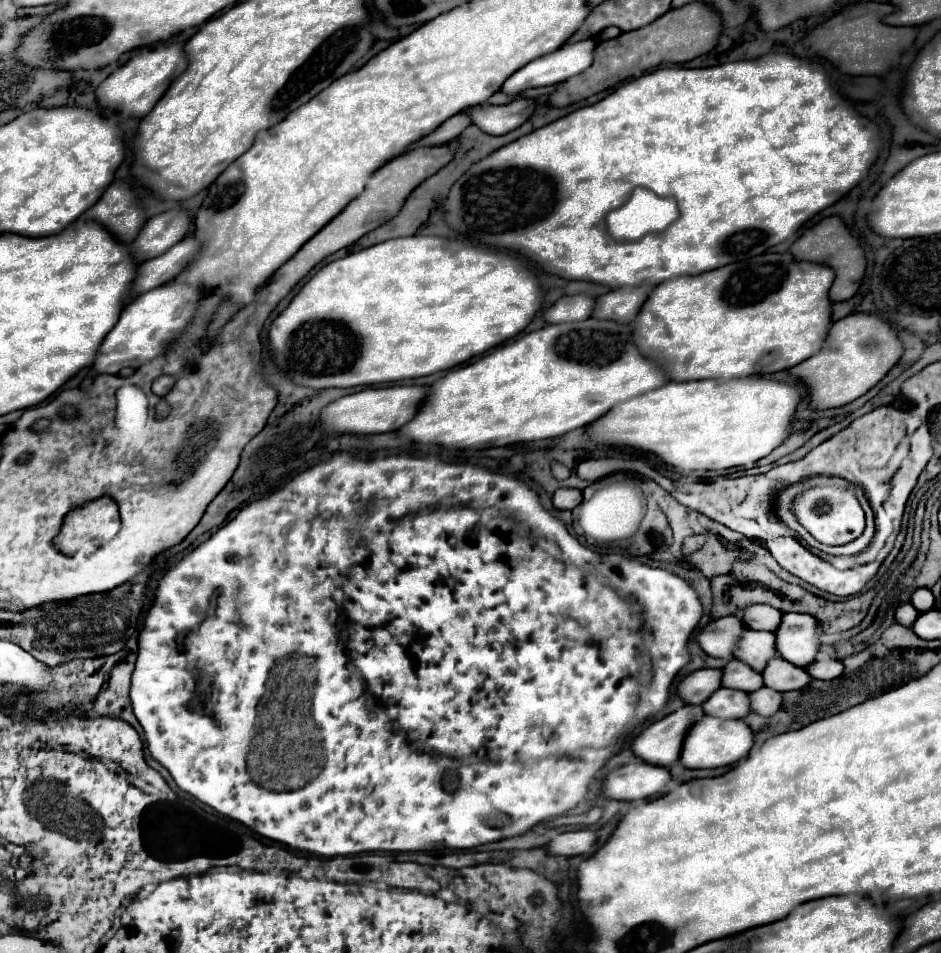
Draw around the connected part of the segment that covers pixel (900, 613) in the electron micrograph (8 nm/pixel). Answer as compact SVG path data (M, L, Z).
M904 602L904 604L898 604L898 606L896 606L894 618L896 618L898 624L904 624L904 626L910 628L910 626L914 624L916 616L918 616L918 610L916 610L910 602Z

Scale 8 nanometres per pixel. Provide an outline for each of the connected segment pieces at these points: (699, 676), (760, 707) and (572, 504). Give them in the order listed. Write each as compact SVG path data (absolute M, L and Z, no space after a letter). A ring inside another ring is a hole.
M696 670L680 680L678 696L684 700L684 704L698 706L708 700L710 694L720 686L720 670Z
M762 686L756 692L750 692L748 698L750 698L752 712L756 712L760 716L772 716L782 704L782 694L772 688L766 688L766 686Z
M560 488L554 492L552 502L558 510L574 510L582 502L582 492L572 488Z

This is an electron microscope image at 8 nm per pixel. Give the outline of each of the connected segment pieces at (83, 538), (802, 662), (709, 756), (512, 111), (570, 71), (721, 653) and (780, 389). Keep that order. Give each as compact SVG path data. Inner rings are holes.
M102 496L100 500L88 502L84 504L84 508L78 508L76 512L70 512L62 524L60 534L56 536L54 544L58 550L62 550L64 554L76 554L82 550L82 546L100 546L104 540L110 540L120 528L120 514L118 514L118 506L112 498Z
M782 614L782 622L774 632L778 654L800 668L808 666L818 654L818 644L814 642L816 628L818 624L812 616Z
M704 714L700 720L696 720L696 724L692 724L692 728L688 728L686 740L680 752L680 762L686 768L730 766L746 758L752 744L754 744L754 734L748 728L748 724L744 724L742 720L720 720L720 718L712 718Z
M518 98L506 106L474 106L472 122L486 134L502 136L522 126L534 112L534 100Z
M582 40L574 44L564 44L562 48L540 56L514 72L502 86L506 94L518 94L536 86L550 86L564 82L570 76L584 72L594 60L594 40Z
M724 616L702 628L696 640L708 656L732 660L734 644L740 638L740 632L744 632L744 624L738 620L738 616Z
M732 378L732 380L696 380L696 382L666 382L664 386L644 392L636 398L616 404L604 416L596 418L588 430L588 440L608 446L630 446L642 452L656 454L662 462L690 472L726 470L734 466L754 464L768 456L790 436L794 410L800 404L804 388L790 386L768 378Z

